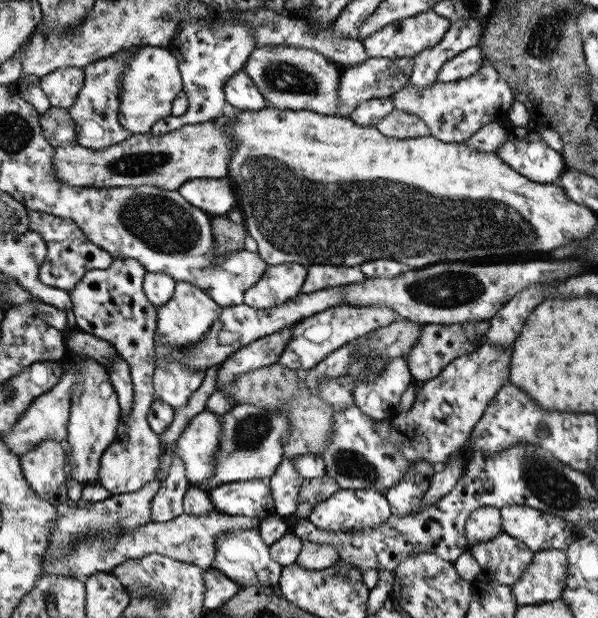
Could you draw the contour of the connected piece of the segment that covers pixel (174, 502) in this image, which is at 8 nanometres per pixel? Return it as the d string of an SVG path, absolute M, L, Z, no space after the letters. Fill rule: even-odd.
M173 444L171 466L168 468L167 478L161 482L161 488L159 488L158 495L155 496L152 501L152 520L159 522L167 522L184 512L183 499L185 497L185 492L187 492L191 486L185 476L185 463L182 461L182 458L179 458L175 449L175 444Z

